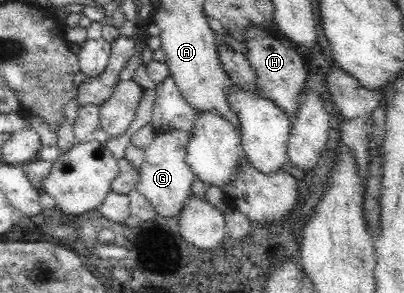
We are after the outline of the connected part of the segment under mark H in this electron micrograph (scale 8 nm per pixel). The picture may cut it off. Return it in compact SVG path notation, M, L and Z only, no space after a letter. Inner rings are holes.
M250 26L246 32L245 56L252 67L255 76L255 85L266 99L272 100L274 105L284 110L290 118L294 118L299 112L299 94L306 89L307 65L302 55L292 48L292 42L286 38L274 37L268 30L262 30L259 26Z

